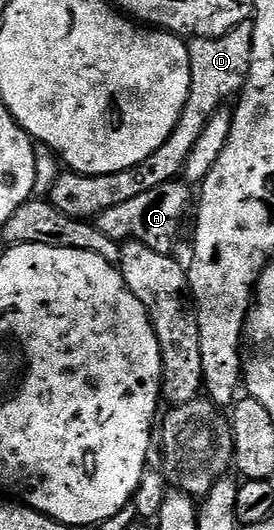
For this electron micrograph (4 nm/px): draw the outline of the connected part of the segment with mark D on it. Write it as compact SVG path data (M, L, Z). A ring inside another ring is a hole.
M247 20L236 25L227 35L222 37L194 37L188 42L189 62L191 63L191 91L187 95L187 103L179 115L179 123L171 131L171 135L143 163L121 173L108 173L87 177L83 173L64 171L53 181L47 200L63 215L71 218L95 219L107 207L115 204L115 196L121 185L137 185L133 187L152 187L166 185L168 181L180 178L185 172L185 164L199 139L203 135L203 127L215 115L217 109L232 102L245 86L251 63L251 47L253 46L253 23Z

